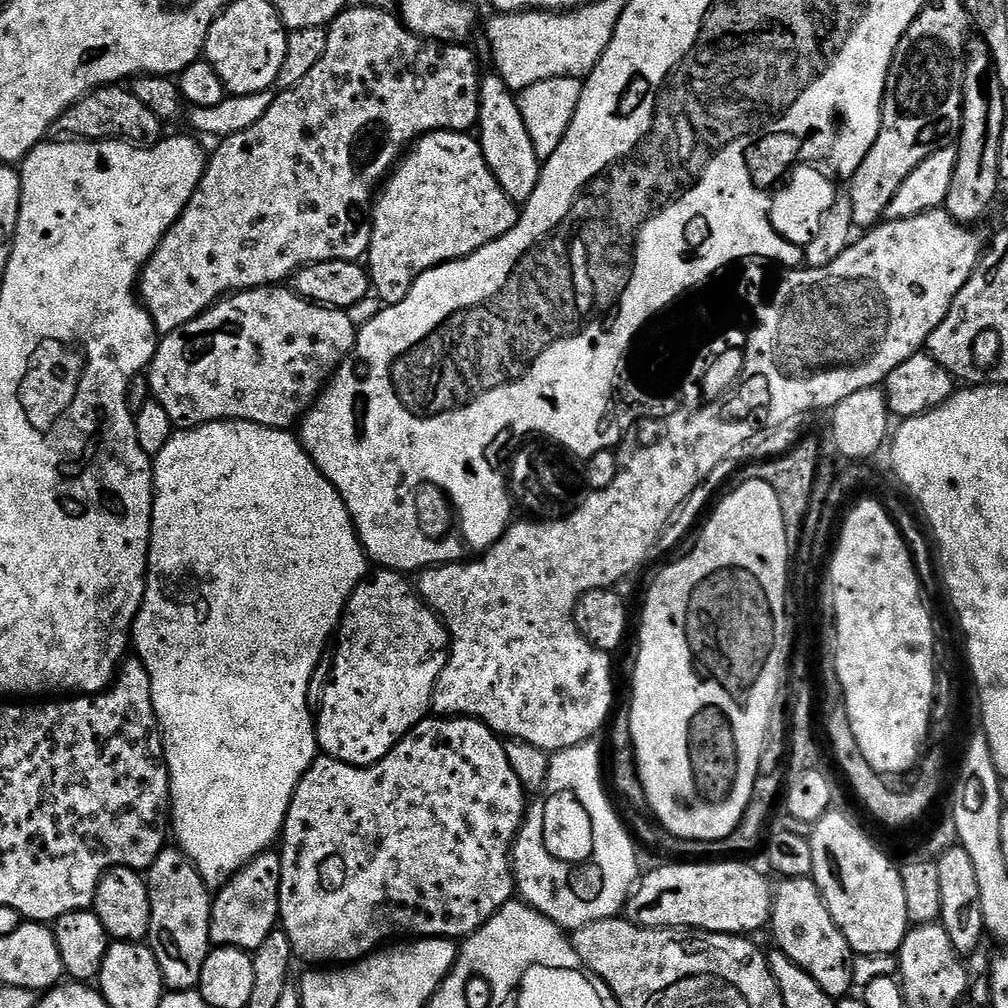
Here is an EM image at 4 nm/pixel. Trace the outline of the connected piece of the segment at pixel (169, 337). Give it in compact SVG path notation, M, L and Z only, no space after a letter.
M269 286L240 290L213 304L207 312L186 322L178 330L167 333L157 343L156 353L152 356L152 363L146 372L150 396L165 408L166 414L170 414L170 422L180 430L199 428L201 424L213 424L215 420L249 420L267 428L288 430L316 403L316 399L320 397L320 393L324 391L328 381L336 375L341 364L353 352L356 346L357 331L356 325L350 322L347 311L338 308L322 308L318 304L311 304L309 300L301 300L291 287Z

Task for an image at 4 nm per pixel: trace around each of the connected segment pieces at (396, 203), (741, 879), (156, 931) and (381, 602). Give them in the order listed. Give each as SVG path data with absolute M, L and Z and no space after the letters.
M429 132L421 136L399 161L398 167L383 181L371 213L372 245L366 257L370 269L370 288L384 305L397 304L410 294L414 282L431 268L462 260L482 246L502 238L516 225L518 206L498 186L498 178L488 169L480 141L468 132Z
M724 858L719 862L676 862L656 868L637 883L626 905L627 919L639 928L694 928L702 932L747 934L765 927L772 918L773 885L756 868L740 864L739 859Z
M176 846L165 847L164 851L158 854L158 858L154 858L154 862L146 870L146 879L150 894L150 930L146 943L152 949L154 958L158 958L164 983L169 989L178 992L195 989L200 982L202 966L213 947L210 938L210 914L214 896L210 886L198 874L196 863Z
M376 570L367 578L361 580L360 585L352 592L352 597L348 599L347 609L342 617L342 623L338 629L338 640L340 645L334 648L336 665L332 671L331 680L324 691L324 700L318 707L318 719L316 720L316 738L319 747L327 755L336 760L341 760L344 764L355 764L357 768L367 768L370 764L377 764L398 741L411 733L412 729L429 715L432 706L432 695L434 686L442 674L442 670L448 661L450 651L450 637L447 628L444 627L443 620L420 599L419 595L407 584L405 577L395 570Z

